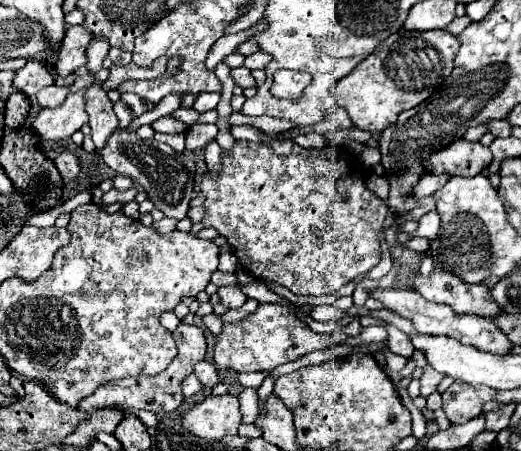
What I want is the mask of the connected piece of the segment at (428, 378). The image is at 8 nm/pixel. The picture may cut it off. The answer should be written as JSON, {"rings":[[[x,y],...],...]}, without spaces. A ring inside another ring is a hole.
{"rings":[[[426,366],[426,368],[424,368],[424,374],[422,374],[422,378],[420,378],[420,382],[422,382],[420,394],[422,394],[424,398],[428,398],[432,392],[436,392],[436,386],[440,384],[442,378],[444,378],[444,376],[440,376],[440,372],[436,372],[432,366]]]}

